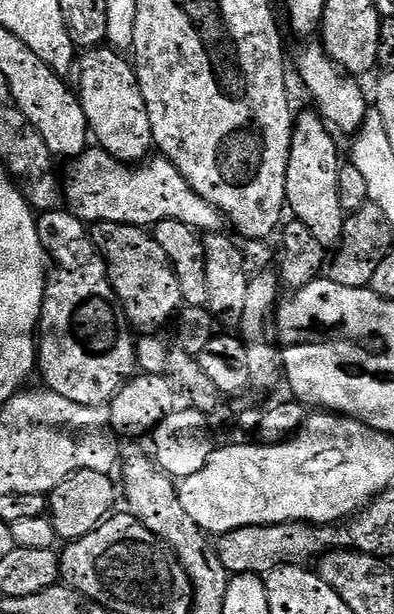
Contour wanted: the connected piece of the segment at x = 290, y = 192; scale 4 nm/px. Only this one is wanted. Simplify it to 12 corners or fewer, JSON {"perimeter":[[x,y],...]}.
{"perimeter":[[297,113],[287,205],[325,248],[339,246],[342,159],[329,123]]}

